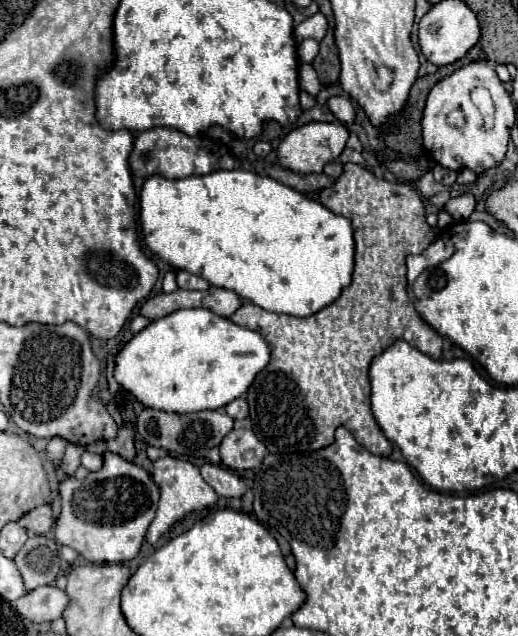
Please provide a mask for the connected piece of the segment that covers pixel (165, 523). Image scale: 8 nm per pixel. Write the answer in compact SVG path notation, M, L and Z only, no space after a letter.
M172 456L158 458L154 462L152 478L158 484L160 500L158 500L156 516L154 516L154 520L152 520L152 524L150 524L148 532L146 532L146 540L150 544L156 544L158 538L170 530L172 524L176 524L178 520L182 520L184 516L188 516L190 512L204 510L204 508L214 506L218 502L218 494L204 482L204 478L200 476L200 468L194 466L194 464L190 464L190 462L184 462L184 460L172 458Z

